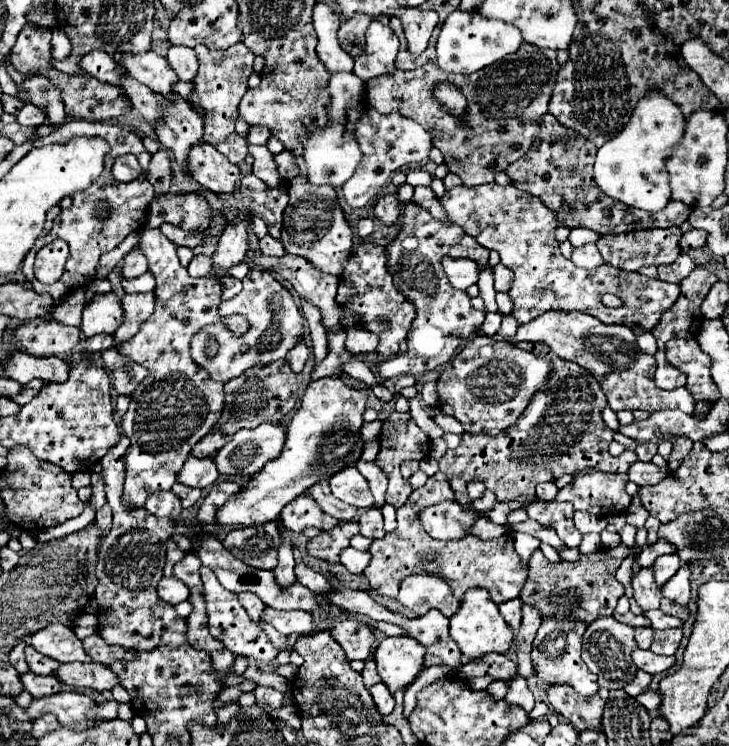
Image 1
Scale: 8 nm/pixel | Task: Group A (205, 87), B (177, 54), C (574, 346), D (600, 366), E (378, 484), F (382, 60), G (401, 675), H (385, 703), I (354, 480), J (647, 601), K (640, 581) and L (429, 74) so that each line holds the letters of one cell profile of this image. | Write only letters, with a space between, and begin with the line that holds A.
A
B
C D
E
F
G
H
I
J K
L

